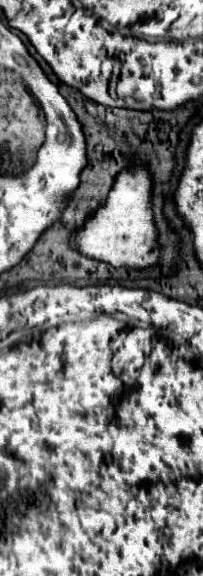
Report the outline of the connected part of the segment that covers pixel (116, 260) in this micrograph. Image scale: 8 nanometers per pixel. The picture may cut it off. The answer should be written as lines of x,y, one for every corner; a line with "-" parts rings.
136,160
132,170
124,170
118,174
110,196
102,202
102,206
88,218
82,230
76,232
72,246
76,246
82,254
104,260
116,268
148,268
158,262
158,244
156,244
156,228
152,222
150,210
150,190
152,178
146,168

